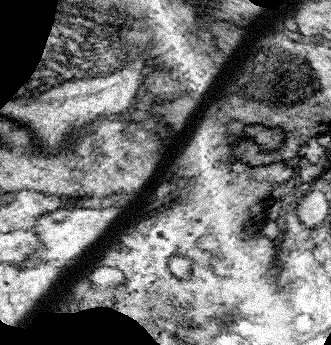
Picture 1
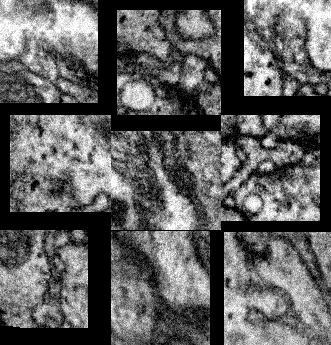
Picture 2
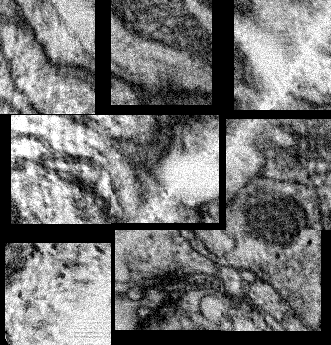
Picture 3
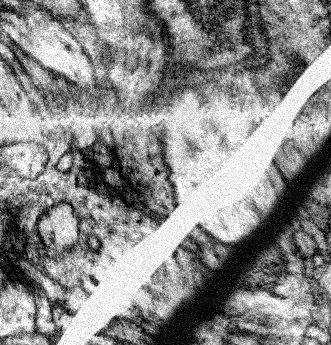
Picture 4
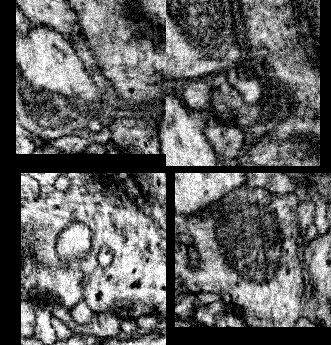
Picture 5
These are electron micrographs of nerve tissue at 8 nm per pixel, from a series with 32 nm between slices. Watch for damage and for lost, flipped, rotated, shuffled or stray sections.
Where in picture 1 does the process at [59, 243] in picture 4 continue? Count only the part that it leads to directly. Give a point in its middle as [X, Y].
[181, 266]

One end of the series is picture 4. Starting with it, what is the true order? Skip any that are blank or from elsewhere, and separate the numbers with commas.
4, 5, 1, 2, 3

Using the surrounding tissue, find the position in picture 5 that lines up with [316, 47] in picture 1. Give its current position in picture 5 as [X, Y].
[296, 271]

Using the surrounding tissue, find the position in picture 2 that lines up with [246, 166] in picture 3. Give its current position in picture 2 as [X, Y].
[11, 50]

